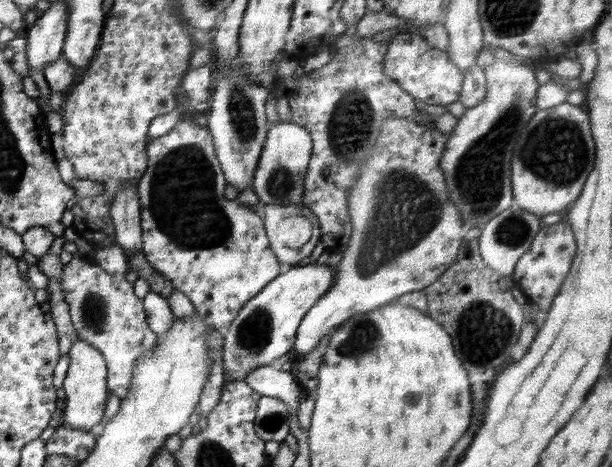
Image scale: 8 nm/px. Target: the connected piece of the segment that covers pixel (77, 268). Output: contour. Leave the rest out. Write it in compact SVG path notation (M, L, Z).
M72 258L63 265L61 290L79 339L103 352L109 367L108 387L123 401L131 389L137 359L155 349L158 338L150 325L146 325L147 313L144 313L142 301L134 295L132 283L128 283L122 273L112 275L99 264L86 263L84 258Z

